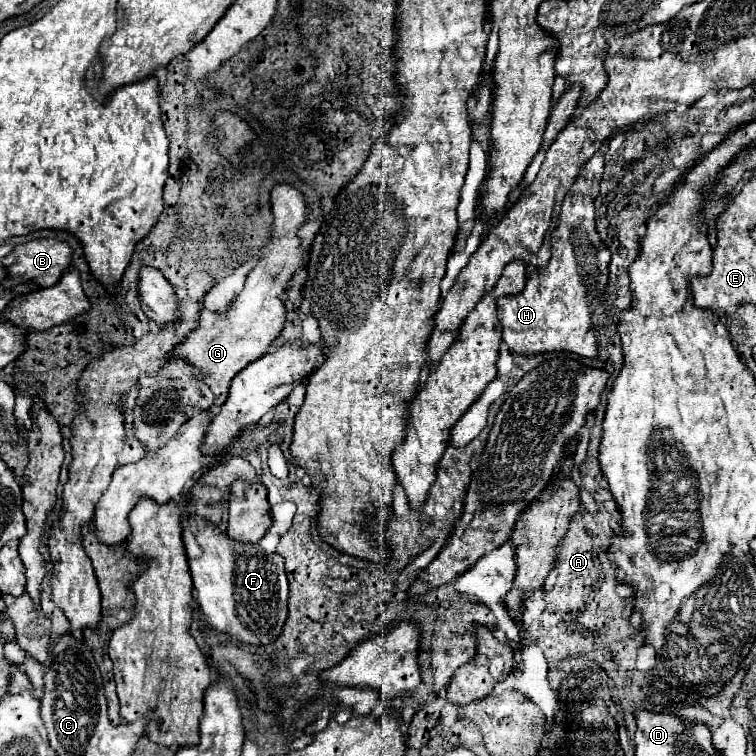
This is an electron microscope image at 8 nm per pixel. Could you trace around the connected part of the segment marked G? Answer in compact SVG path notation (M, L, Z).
M277 185L271 193L271 203L275 217L273 239L261 249L263 255L257 259L255 269L249 273L245 289L237 295L233 307L225 315L215 315L203 309L197 329L191 331L189 337L181 345L177 345L169 357L169 361L183 359L199 371L197 375L215 393L213 407L225 403L231 379L239 371L243 371L251 361L263 357L265 349L281 333L285 325L285 305L279 295L285 293L293 273L305 267L305 253L301 251L301 239L297 237L297 231L309 213L303 195L291 185Z

